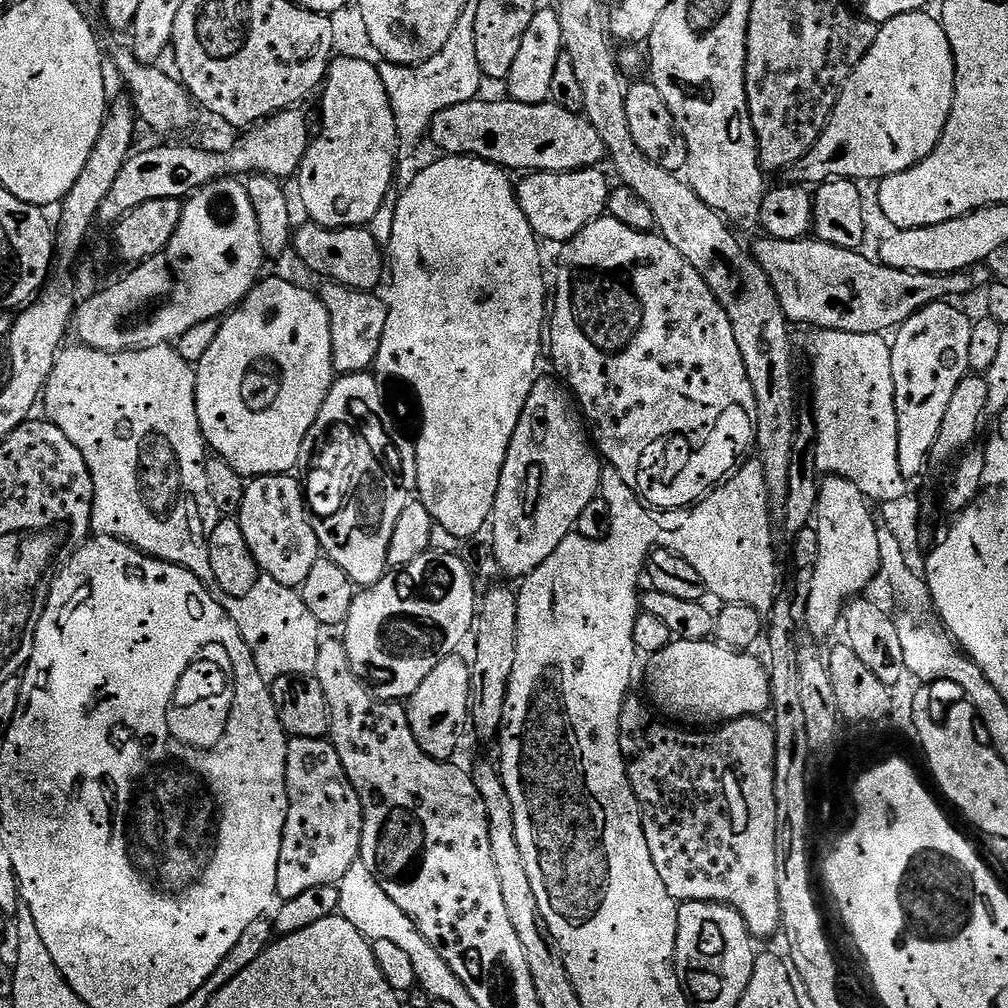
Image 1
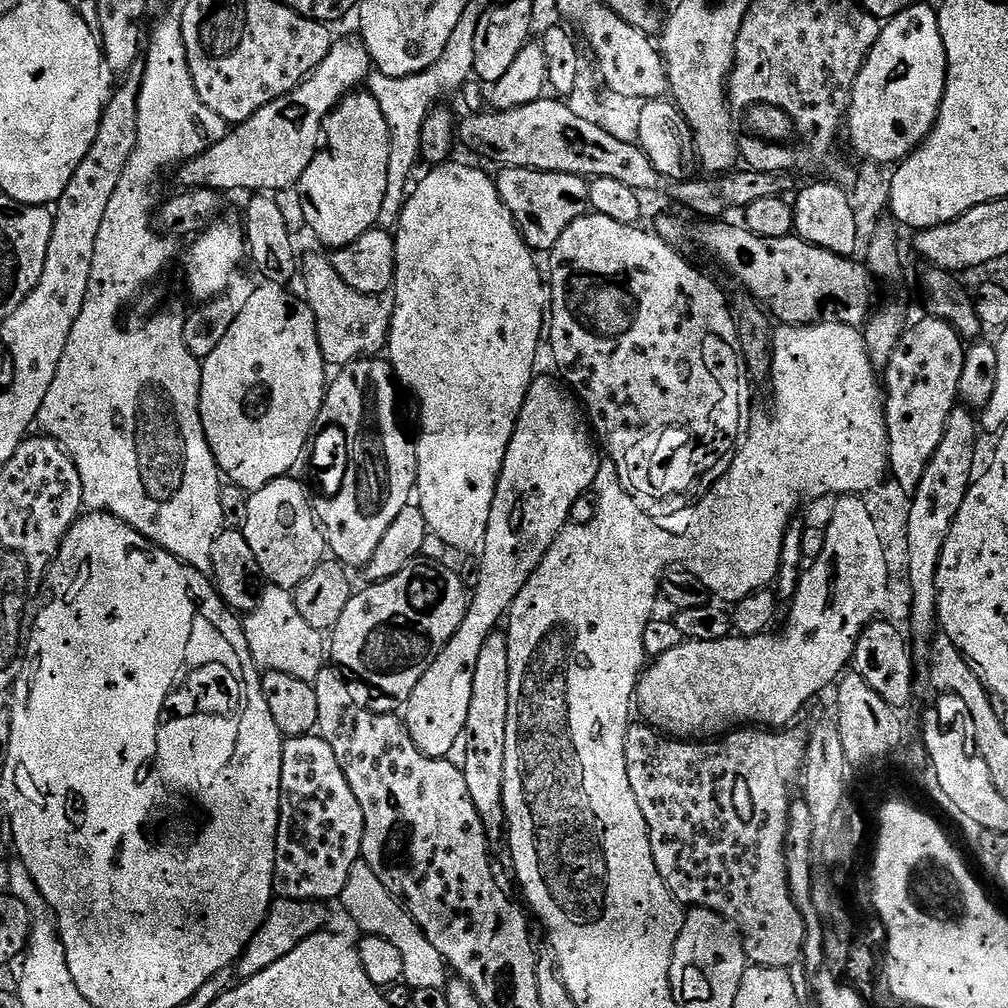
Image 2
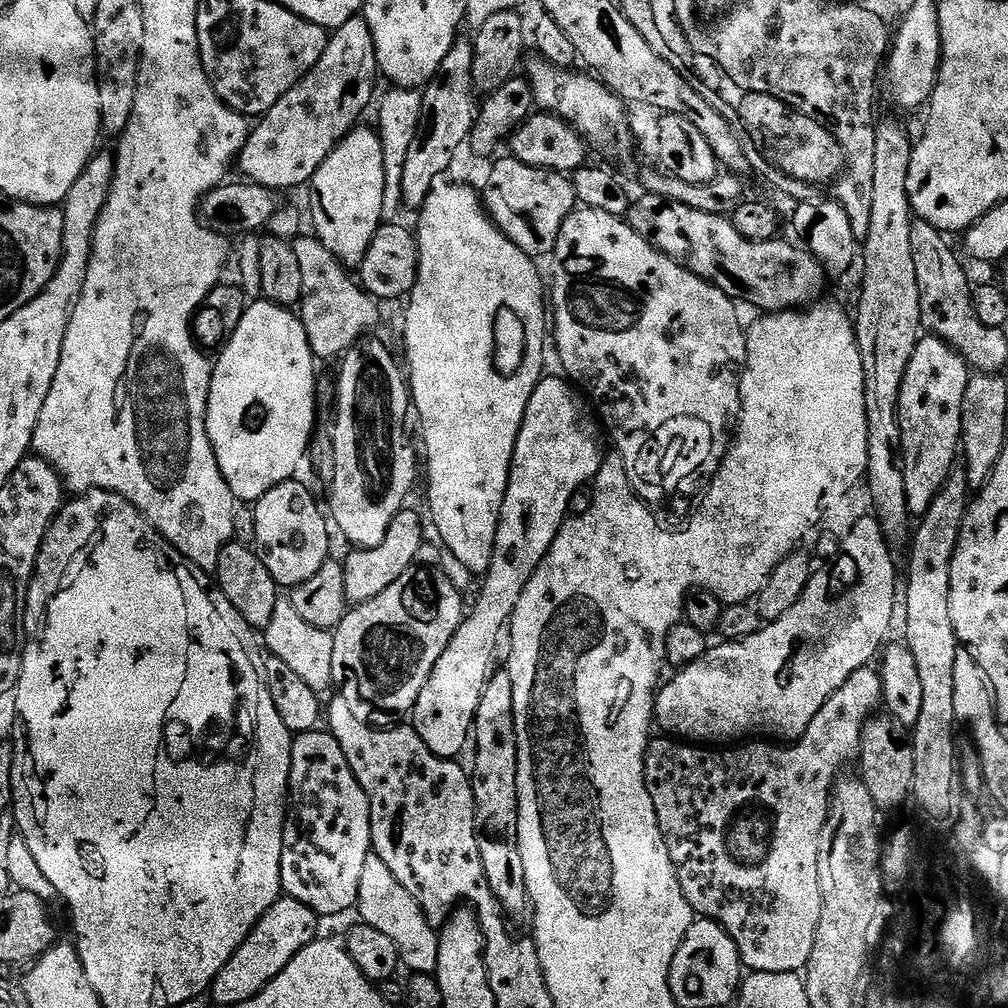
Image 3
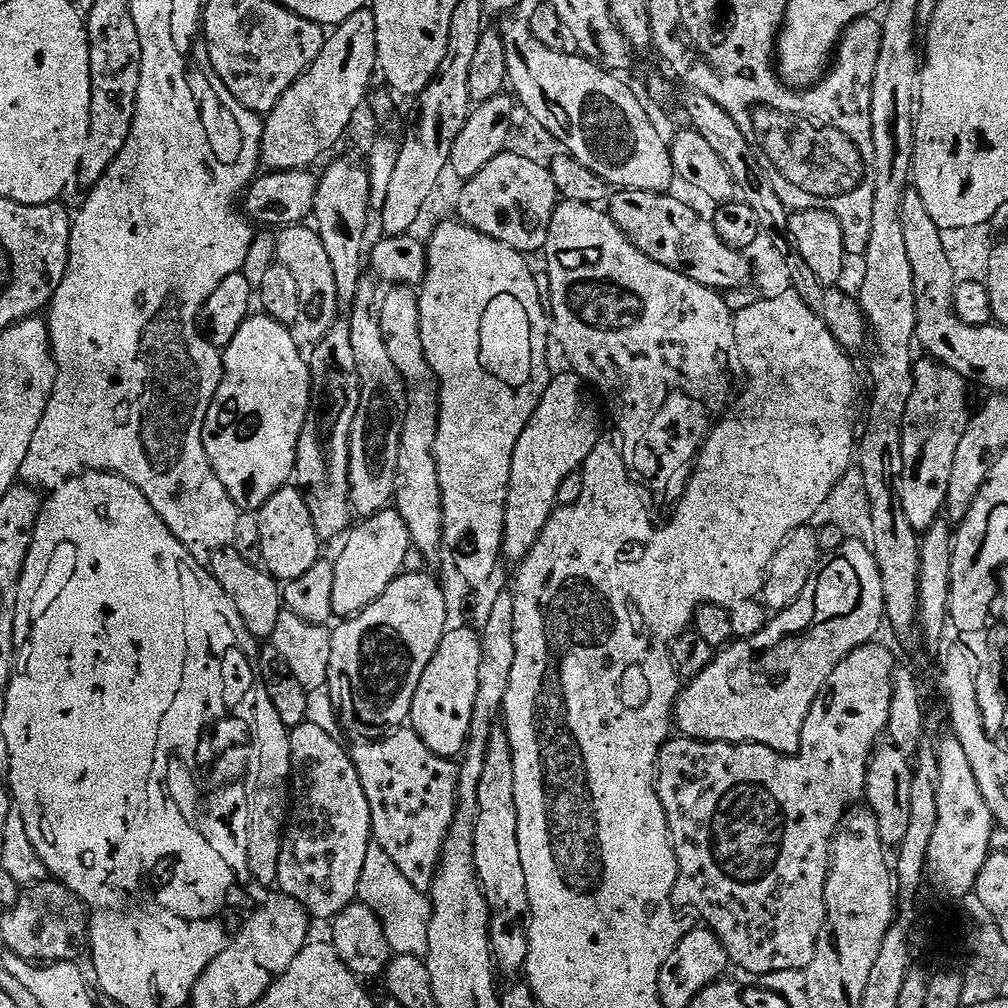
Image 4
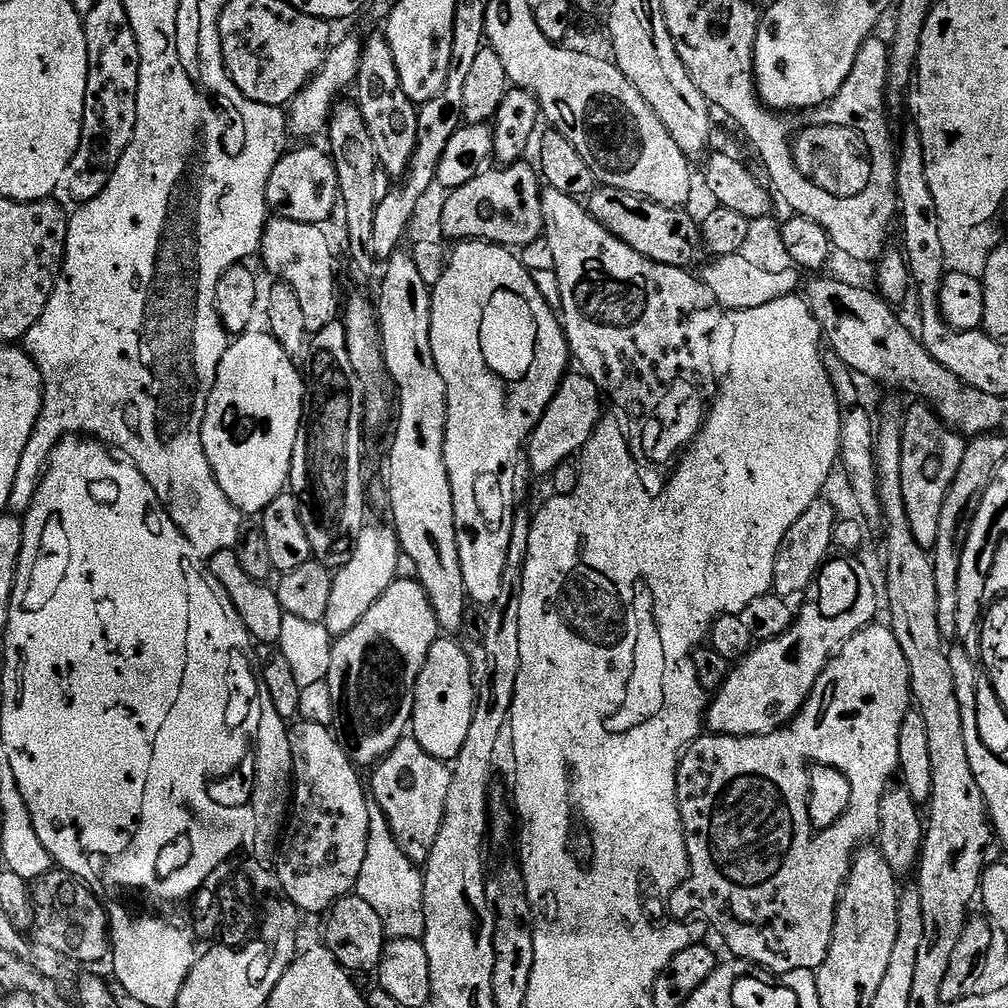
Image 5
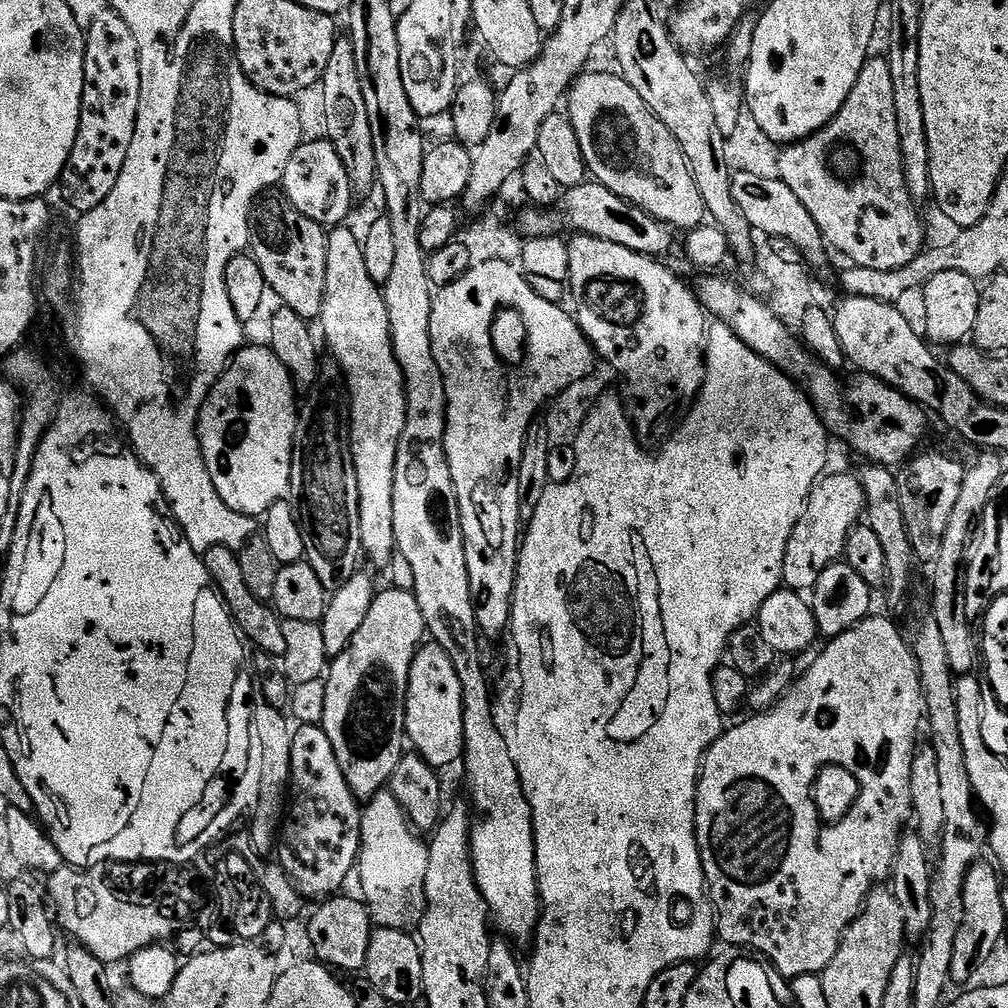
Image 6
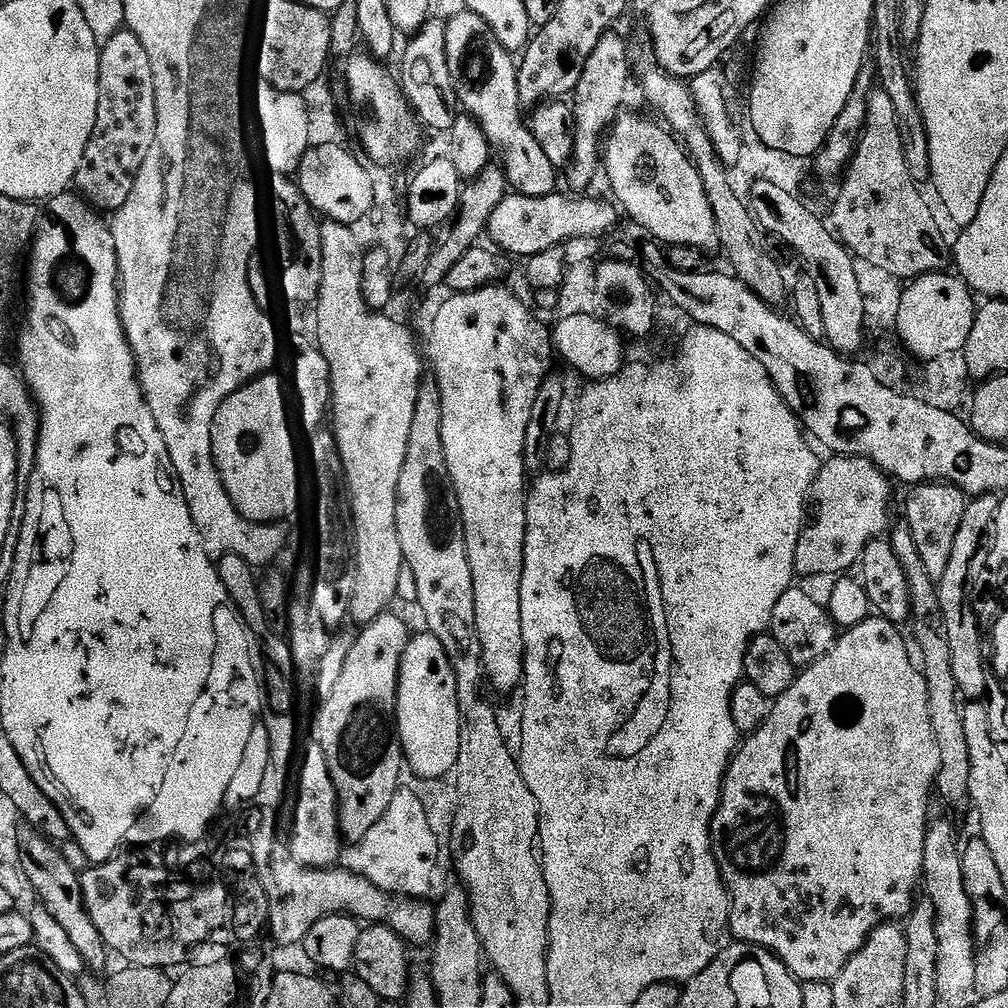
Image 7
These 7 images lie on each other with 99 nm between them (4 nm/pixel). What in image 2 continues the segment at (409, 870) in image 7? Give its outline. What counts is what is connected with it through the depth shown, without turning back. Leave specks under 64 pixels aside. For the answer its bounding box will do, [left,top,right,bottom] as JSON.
[340,860,450,990]

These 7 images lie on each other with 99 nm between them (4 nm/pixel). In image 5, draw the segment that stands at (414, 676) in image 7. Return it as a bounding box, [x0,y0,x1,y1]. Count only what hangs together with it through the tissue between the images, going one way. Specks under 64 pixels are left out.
[411,638,474,762]

